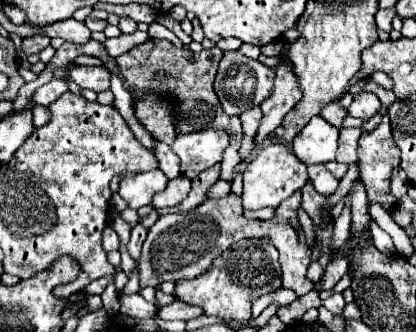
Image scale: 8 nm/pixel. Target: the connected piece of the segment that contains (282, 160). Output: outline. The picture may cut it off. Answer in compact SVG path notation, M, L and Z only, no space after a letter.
M269 144L261 148L255 158L247 164L243 172L243 208L259 210L265 206L279 206L285 198L301 190L309 182L307 166L295 158L295 154L285 144Z

